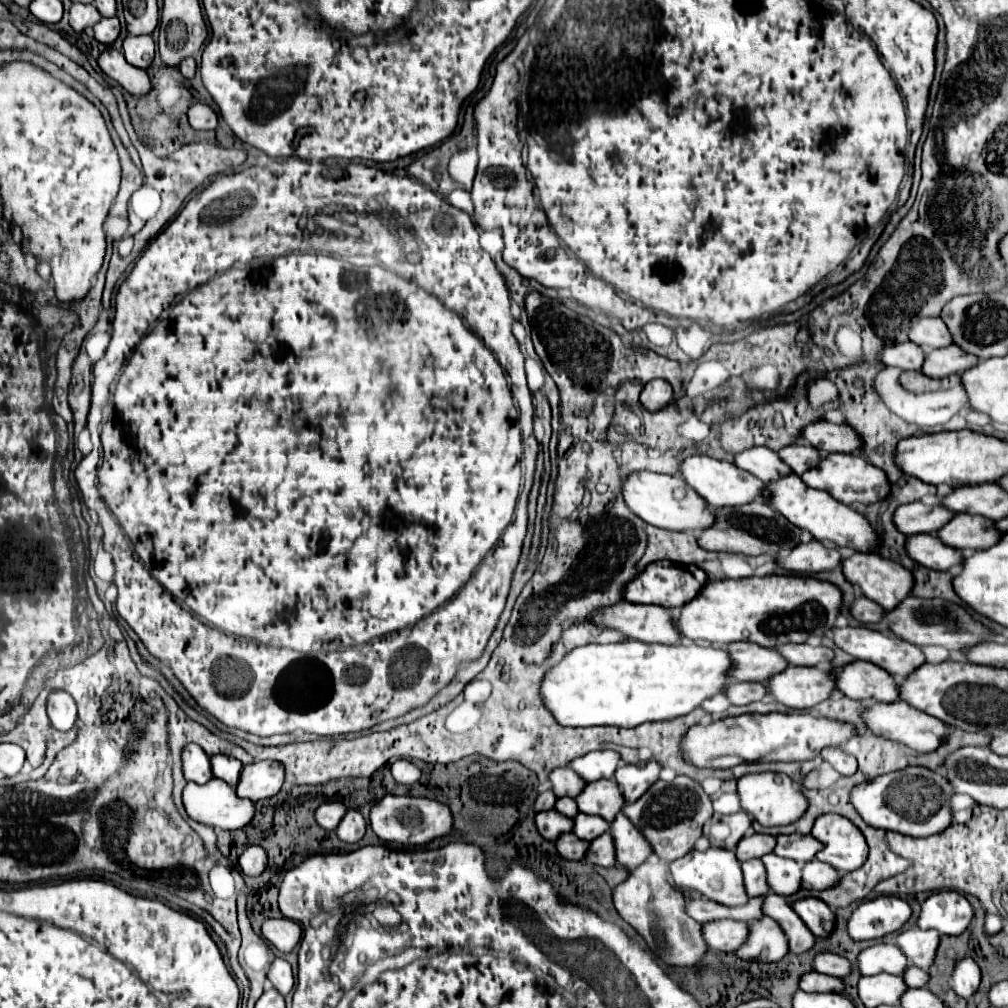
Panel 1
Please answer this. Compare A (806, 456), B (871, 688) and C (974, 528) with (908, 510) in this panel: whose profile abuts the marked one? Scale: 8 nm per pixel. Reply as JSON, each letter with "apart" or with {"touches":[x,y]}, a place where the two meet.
{"A":"apart","B":"apart","C":{"touches":[945,523]}}

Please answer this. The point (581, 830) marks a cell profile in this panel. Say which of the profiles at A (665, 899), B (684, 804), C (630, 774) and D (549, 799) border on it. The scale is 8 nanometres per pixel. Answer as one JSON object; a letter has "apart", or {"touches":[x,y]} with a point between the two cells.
{"A":"apart","B":"apart","C":"apart","D":"apart"}

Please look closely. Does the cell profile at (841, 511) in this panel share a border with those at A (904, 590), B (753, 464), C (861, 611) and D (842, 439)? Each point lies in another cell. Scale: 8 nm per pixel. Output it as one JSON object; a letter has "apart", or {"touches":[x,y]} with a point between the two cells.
{"A":{"touches":[866,552]},"B":{"touches":[779,477]},"C":"apart","D":"apart"}

